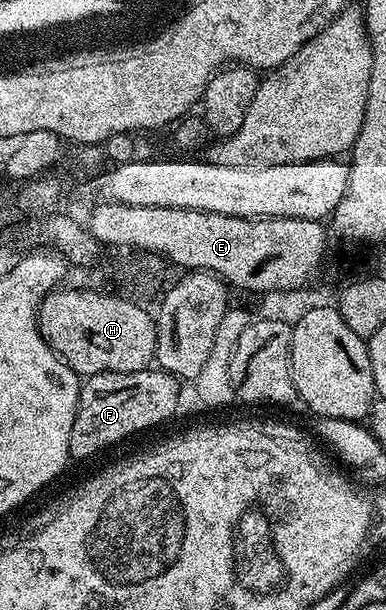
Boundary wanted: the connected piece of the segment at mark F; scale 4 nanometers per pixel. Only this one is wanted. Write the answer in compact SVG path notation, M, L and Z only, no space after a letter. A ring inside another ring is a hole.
M146 368L140 372L102 372L88 376L79 389L79 405L69 434L69 450L77 461L167 420L179 404L180 381L168 372Z

